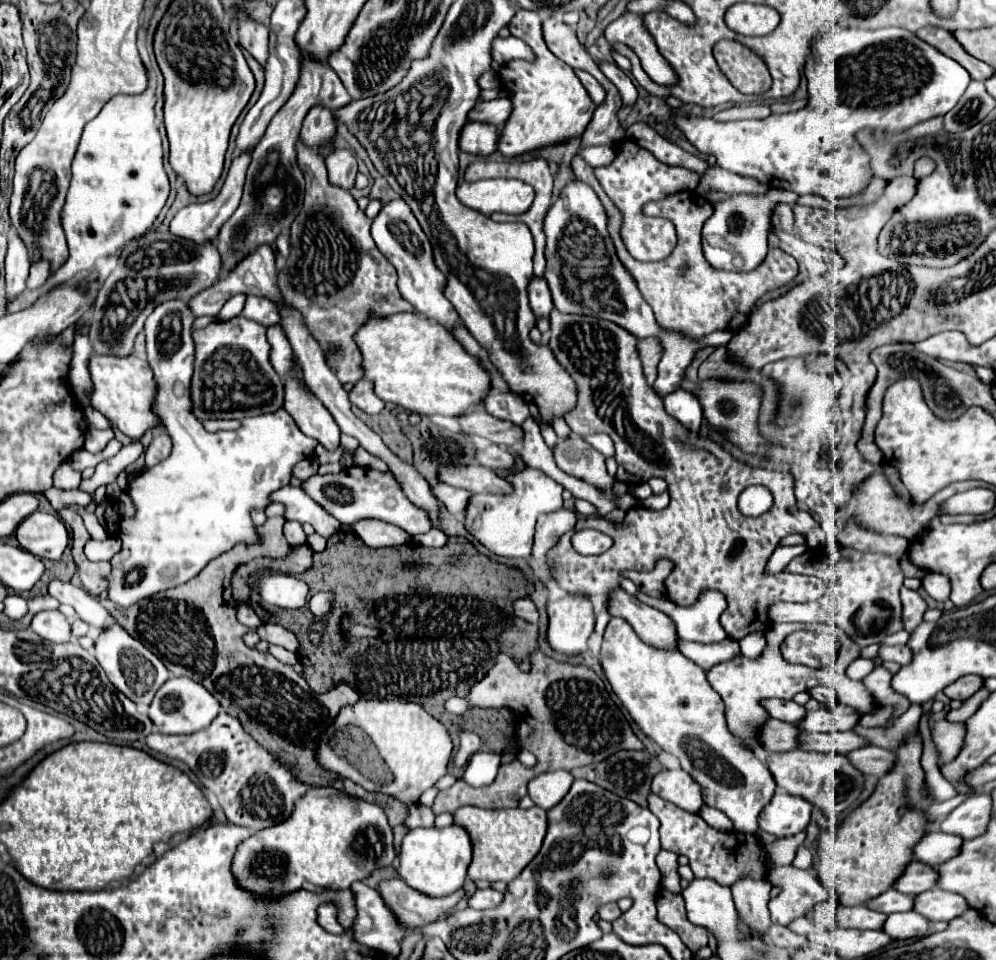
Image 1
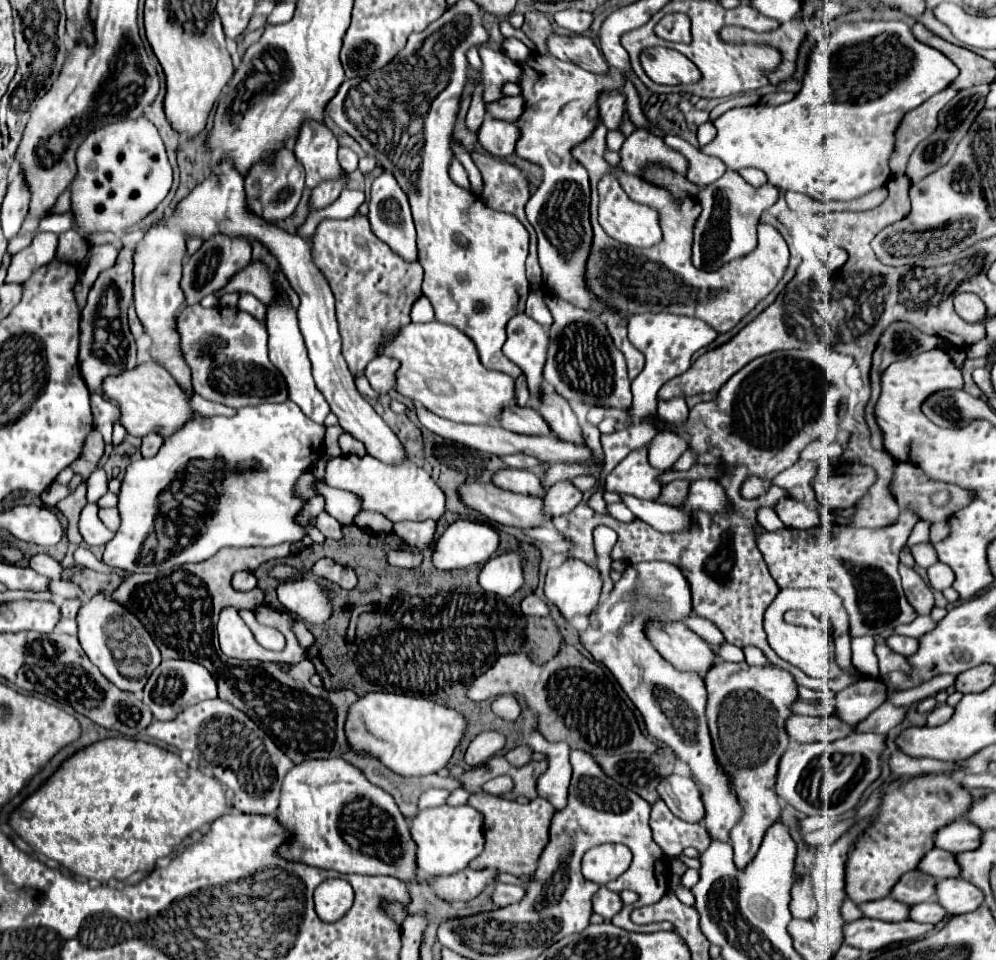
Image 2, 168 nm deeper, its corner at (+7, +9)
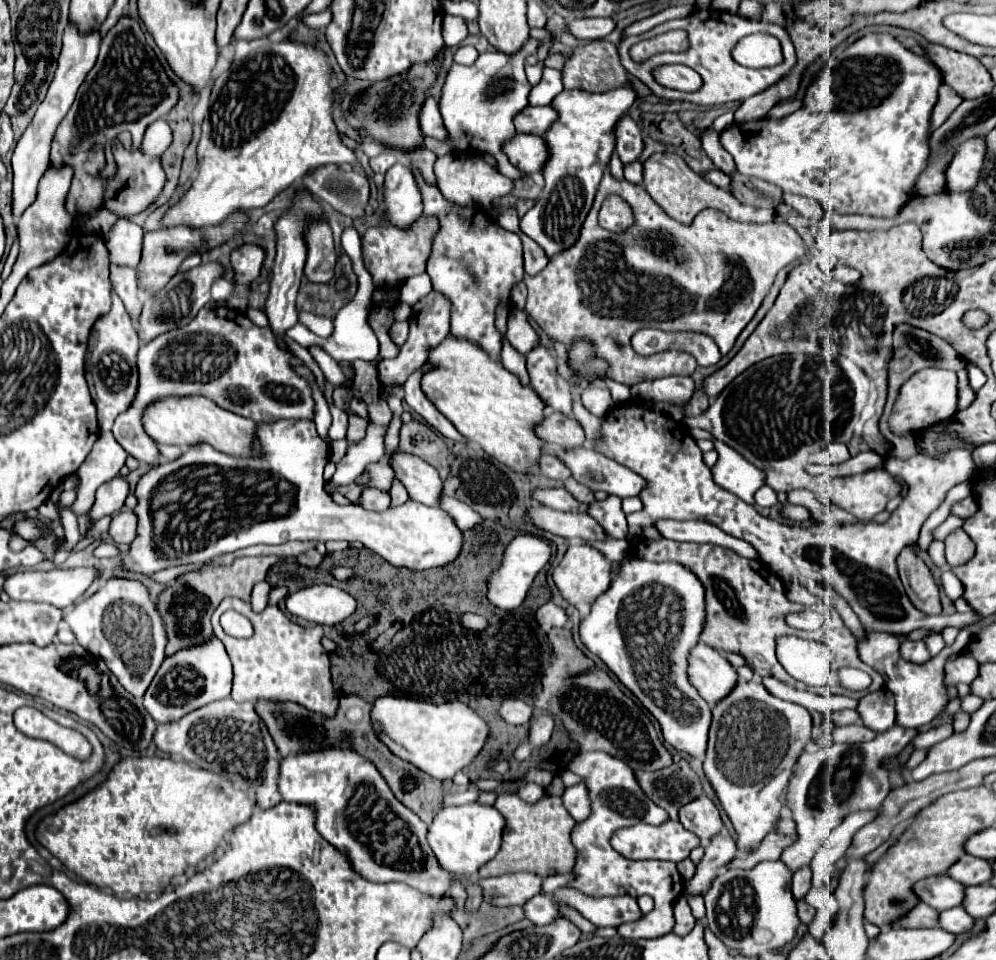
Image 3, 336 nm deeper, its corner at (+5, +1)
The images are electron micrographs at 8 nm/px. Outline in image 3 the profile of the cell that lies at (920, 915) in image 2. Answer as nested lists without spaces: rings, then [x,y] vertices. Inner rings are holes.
[[[953,907],[939,915],[937,927],[945,929],[949,933],[965,933],[973,927],[973,917],[969,917],[961,907]]]

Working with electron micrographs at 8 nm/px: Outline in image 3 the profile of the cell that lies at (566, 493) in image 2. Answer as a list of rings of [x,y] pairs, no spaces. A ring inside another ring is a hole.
[[[567,479],[565,489],[567,489],[579,503],[591,503],[591,501],[593,501],[593,493],[591,493],[585,485],[577,483],[575,479]]]

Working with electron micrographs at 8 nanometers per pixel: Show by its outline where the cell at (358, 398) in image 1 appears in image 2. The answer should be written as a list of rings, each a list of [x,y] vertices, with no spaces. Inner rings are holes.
[[[375,357],[367,369],[365,369],[365,377],[369,379],[371,387],[377,393],[389,393],[391,389],[395,389],[395,373],[399,369],[399,361],[395,361],[393,357]]]

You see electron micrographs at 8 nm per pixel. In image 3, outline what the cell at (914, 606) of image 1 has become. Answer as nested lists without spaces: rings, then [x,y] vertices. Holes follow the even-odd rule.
[[[905,547],[901,551],[897,567],[911,603],[927,615],[939,615],[941,613],[939,589],[933,583],[929,567],[915,555],[913,547]]]

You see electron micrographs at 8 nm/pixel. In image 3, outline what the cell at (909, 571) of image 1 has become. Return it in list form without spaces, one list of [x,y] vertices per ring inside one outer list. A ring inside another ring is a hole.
[[[933,541],[933,543],[929,545],[927,553],[929,553],[929,559],[931,559],[939,569],[943,569],[943,567],[947,565],[945,555],[943,555],[943,541]]]

